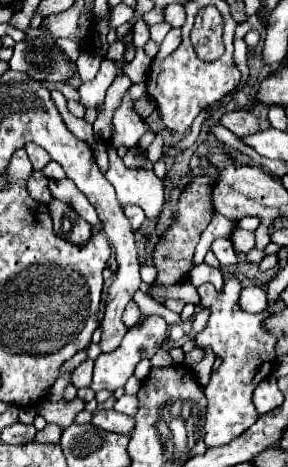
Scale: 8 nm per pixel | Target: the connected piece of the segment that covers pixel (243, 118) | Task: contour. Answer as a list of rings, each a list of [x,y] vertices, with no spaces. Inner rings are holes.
[[[229,110],[221,116],[221,126],[229,128],[237,136],[247,136],[247,134],[253,134],[253,132],[267,128],[269,122],[259,120],[257,116],[253,116],[251,112],[245,112],[245,110]]]

